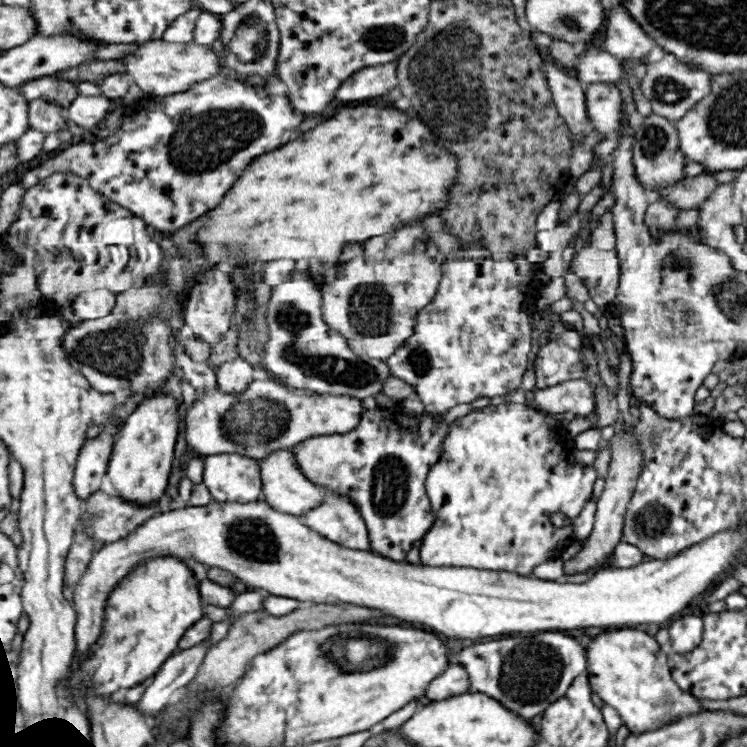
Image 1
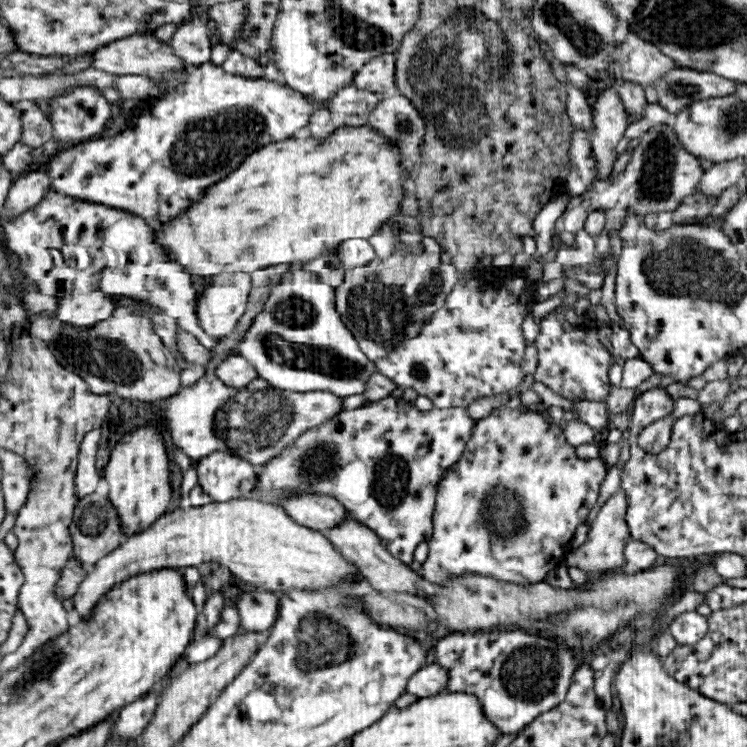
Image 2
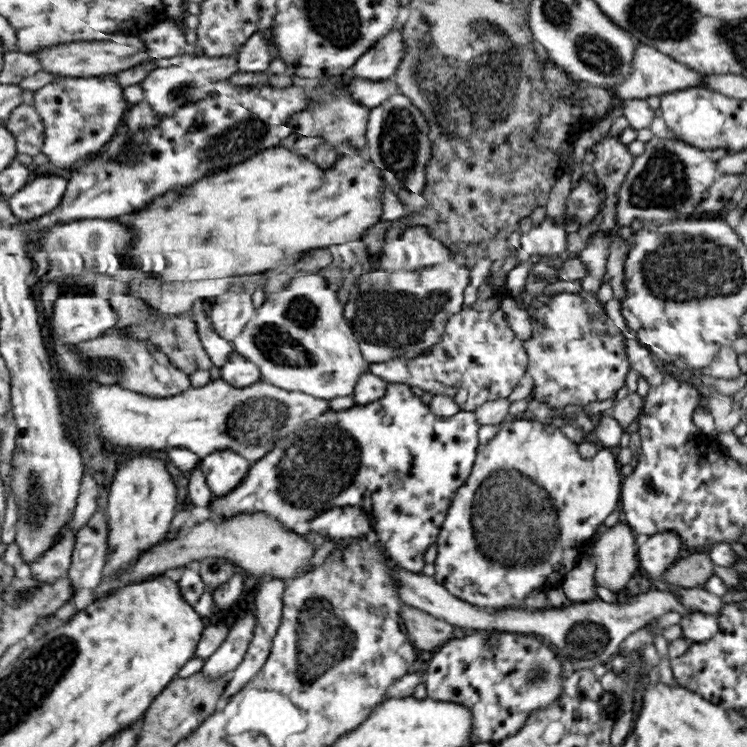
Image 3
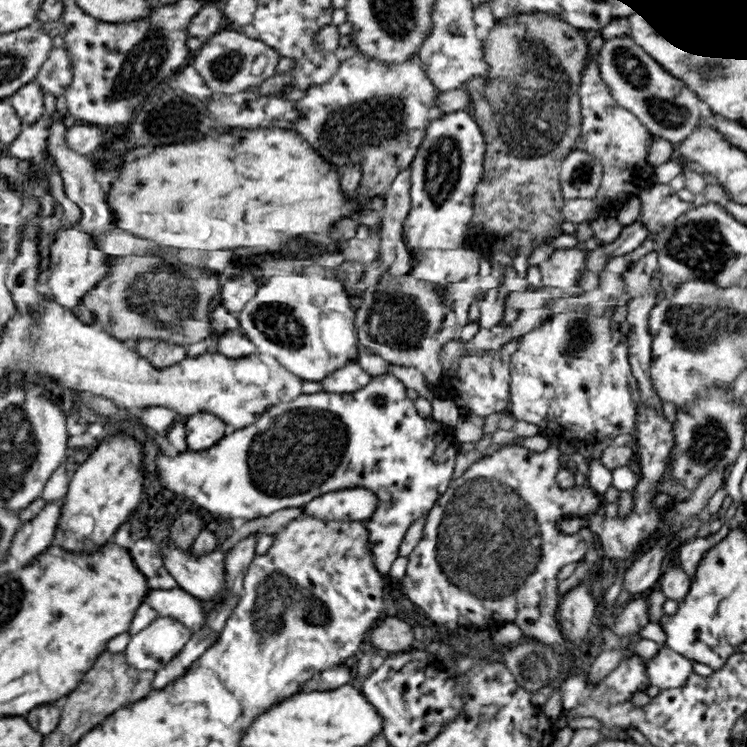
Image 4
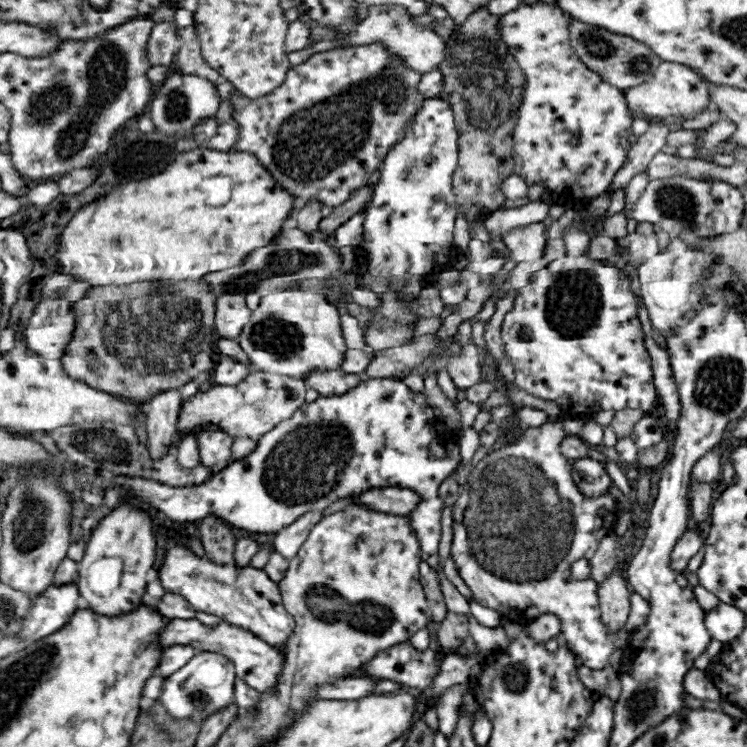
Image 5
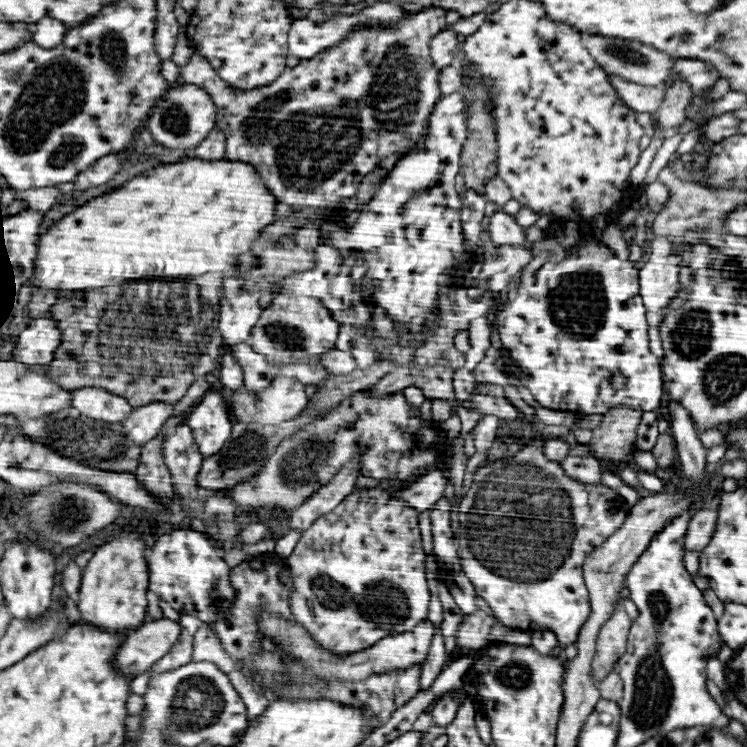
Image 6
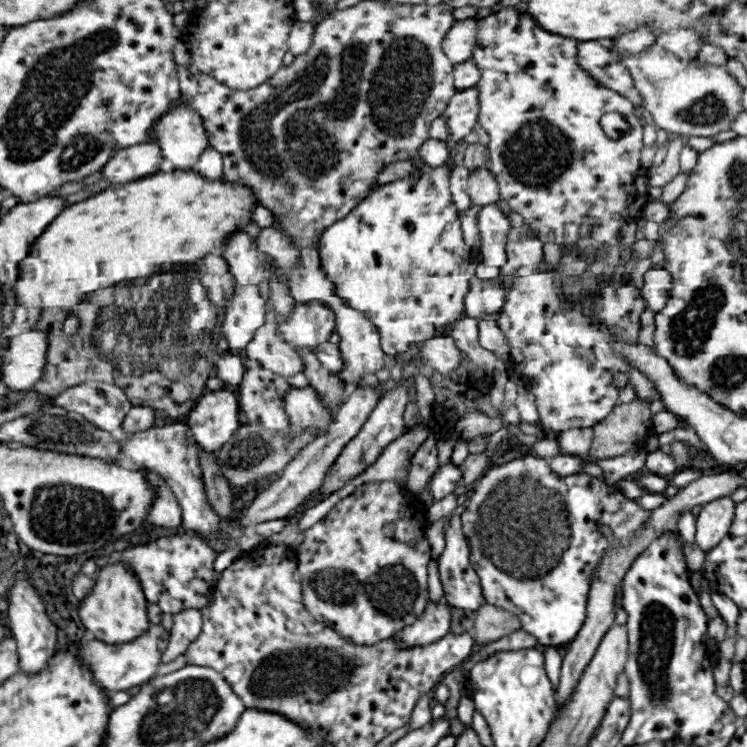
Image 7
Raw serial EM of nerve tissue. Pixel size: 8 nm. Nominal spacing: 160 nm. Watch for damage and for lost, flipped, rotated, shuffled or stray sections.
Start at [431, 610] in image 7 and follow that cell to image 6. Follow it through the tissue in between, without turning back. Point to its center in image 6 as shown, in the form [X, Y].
[397, 652]

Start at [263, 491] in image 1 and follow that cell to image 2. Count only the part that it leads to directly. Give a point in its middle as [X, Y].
[319, 513]

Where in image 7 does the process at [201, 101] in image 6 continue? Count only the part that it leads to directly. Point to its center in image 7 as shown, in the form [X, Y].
[180, 139]

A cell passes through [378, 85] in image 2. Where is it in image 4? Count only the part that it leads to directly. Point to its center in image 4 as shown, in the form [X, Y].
[451, 54]

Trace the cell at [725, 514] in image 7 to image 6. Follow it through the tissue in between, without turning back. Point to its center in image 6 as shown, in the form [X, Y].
[701, 527]

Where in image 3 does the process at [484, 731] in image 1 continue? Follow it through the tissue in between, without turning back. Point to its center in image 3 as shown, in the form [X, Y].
[402, 731]

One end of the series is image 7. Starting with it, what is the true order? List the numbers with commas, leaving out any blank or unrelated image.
7, 6, 5, 4, 3, 2, 1

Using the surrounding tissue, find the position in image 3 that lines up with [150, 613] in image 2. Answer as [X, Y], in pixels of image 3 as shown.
[155, 616]

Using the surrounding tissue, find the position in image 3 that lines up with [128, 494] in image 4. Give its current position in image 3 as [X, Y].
[156, 535]

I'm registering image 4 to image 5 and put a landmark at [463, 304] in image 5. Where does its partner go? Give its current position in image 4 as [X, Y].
[473, 320]

